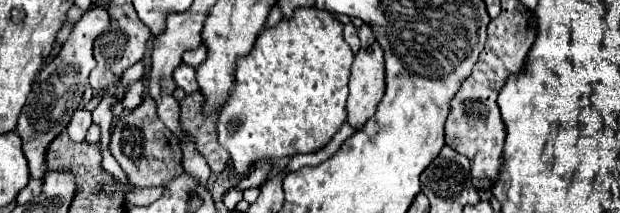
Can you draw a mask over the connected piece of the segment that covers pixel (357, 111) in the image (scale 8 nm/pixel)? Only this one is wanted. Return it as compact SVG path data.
M378 43L362 47L356 53L350 73L348 123L362 127L374 113L384 95L384 51Z

